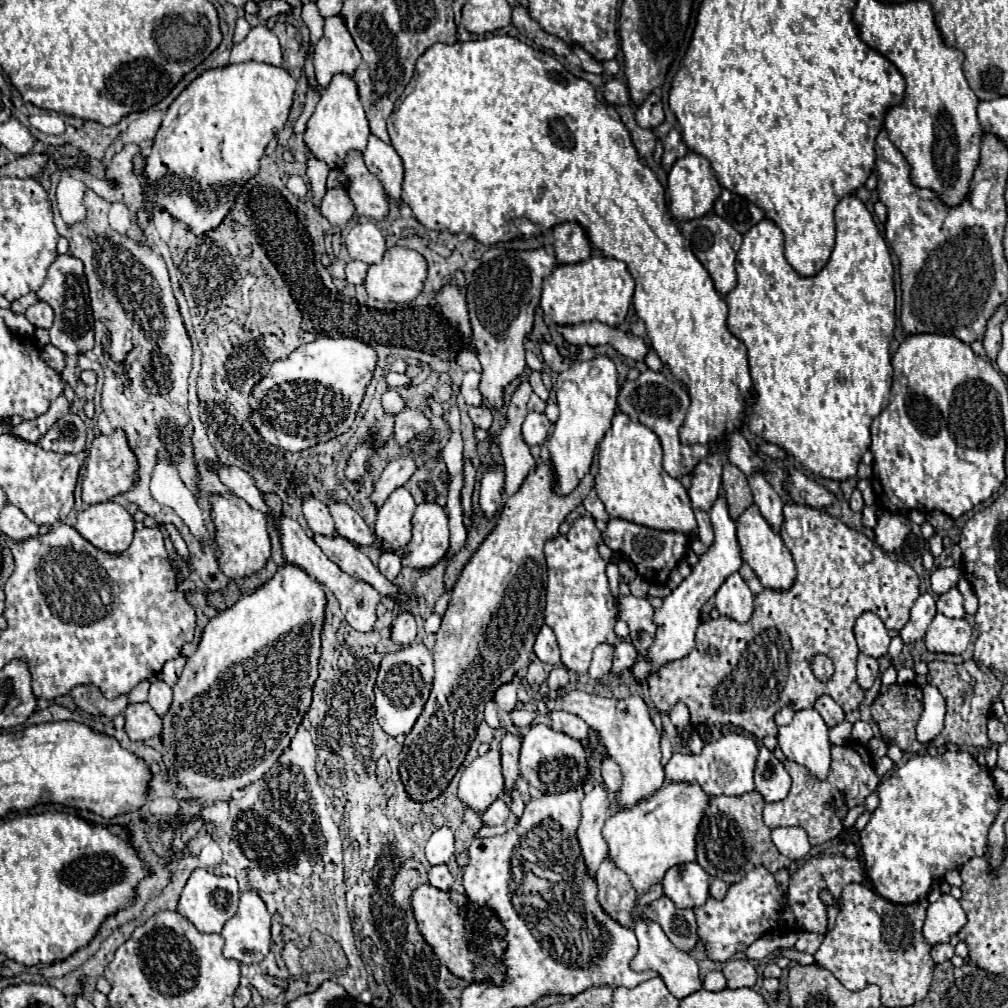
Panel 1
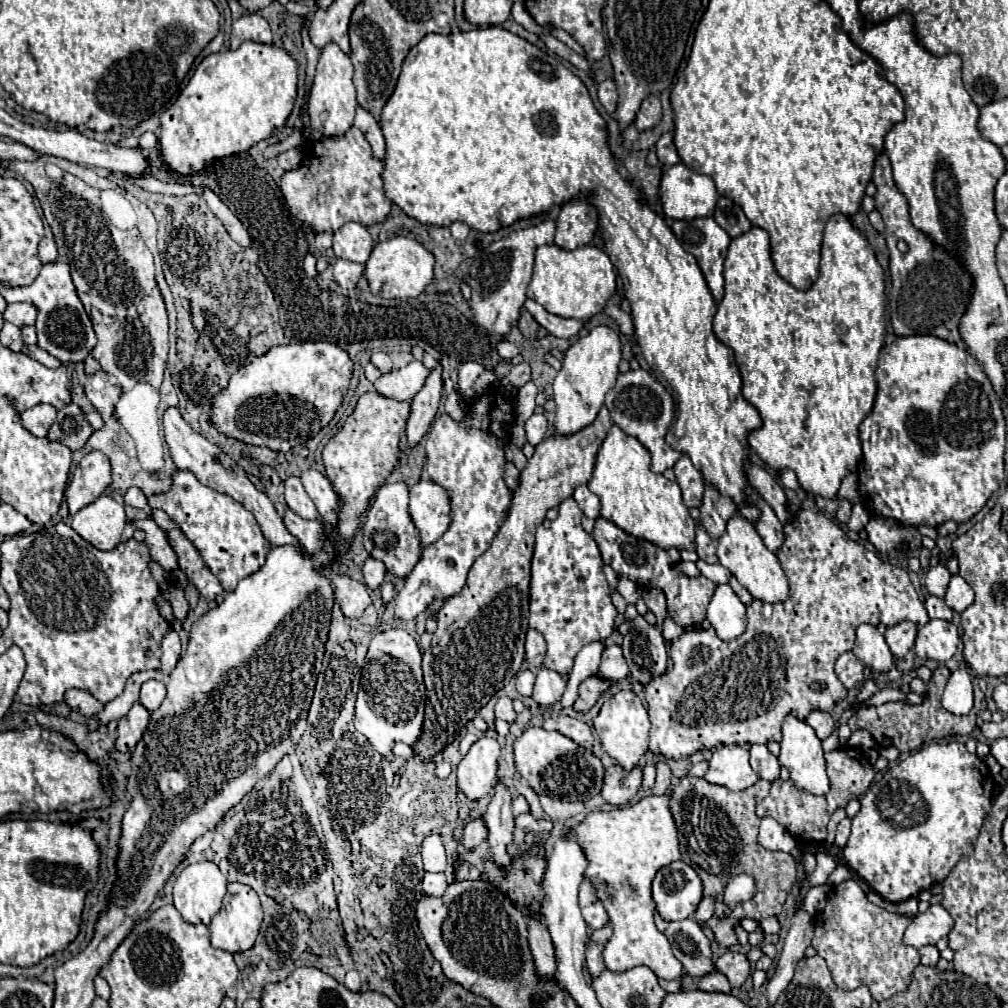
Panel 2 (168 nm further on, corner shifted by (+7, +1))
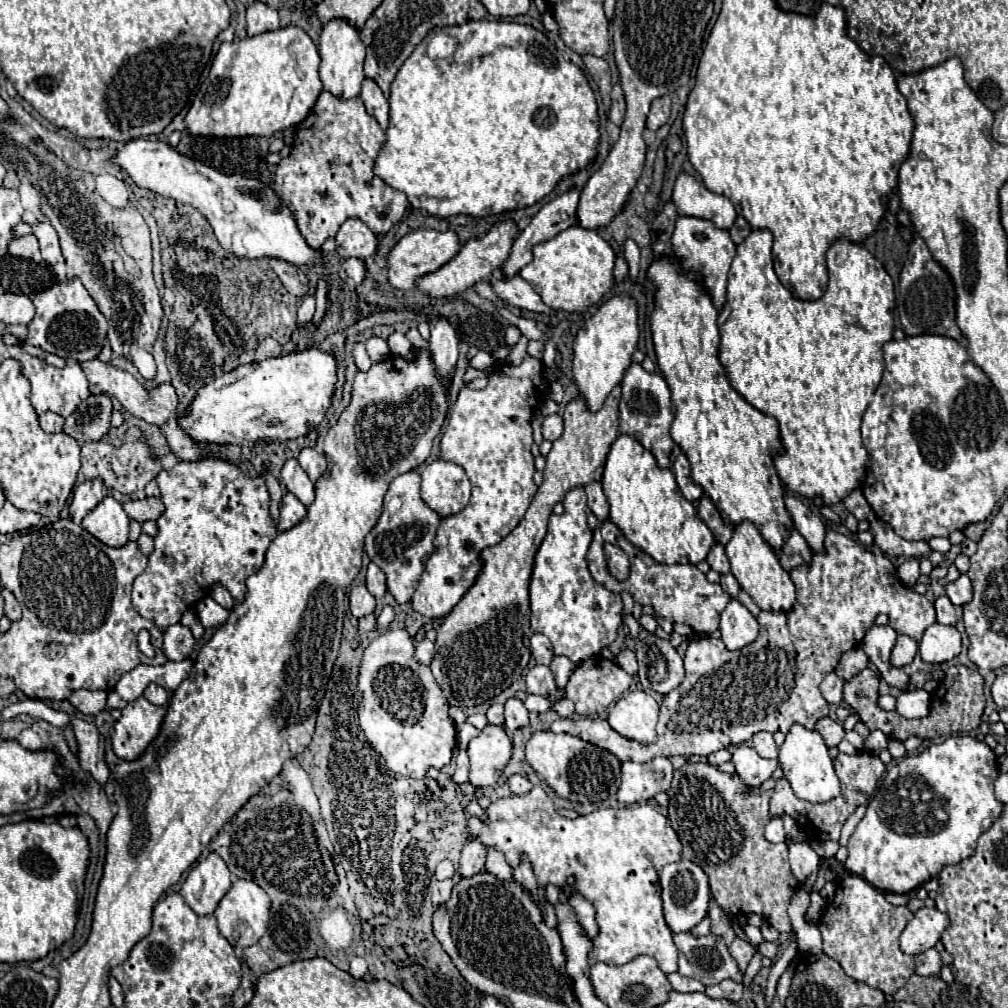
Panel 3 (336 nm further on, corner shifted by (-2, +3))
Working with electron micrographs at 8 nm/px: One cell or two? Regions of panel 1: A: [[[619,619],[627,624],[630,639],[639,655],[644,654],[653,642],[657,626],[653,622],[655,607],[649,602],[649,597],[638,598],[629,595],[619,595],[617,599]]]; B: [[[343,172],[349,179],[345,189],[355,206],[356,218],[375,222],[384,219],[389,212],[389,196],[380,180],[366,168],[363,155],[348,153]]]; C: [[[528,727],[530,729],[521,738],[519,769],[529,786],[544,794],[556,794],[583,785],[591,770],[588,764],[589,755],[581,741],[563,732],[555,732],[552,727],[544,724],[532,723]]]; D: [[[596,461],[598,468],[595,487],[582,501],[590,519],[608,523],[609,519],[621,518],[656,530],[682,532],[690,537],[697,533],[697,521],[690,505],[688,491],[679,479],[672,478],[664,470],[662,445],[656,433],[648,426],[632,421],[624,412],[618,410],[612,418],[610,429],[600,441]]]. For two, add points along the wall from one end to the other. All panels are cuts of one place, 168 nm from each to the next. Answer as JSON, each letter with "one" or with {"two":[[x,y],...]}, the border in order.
{"A":"one","B":"one","C":"one","D":{"two":[[594,487],[597,497],[602,502],[609,518]]}}

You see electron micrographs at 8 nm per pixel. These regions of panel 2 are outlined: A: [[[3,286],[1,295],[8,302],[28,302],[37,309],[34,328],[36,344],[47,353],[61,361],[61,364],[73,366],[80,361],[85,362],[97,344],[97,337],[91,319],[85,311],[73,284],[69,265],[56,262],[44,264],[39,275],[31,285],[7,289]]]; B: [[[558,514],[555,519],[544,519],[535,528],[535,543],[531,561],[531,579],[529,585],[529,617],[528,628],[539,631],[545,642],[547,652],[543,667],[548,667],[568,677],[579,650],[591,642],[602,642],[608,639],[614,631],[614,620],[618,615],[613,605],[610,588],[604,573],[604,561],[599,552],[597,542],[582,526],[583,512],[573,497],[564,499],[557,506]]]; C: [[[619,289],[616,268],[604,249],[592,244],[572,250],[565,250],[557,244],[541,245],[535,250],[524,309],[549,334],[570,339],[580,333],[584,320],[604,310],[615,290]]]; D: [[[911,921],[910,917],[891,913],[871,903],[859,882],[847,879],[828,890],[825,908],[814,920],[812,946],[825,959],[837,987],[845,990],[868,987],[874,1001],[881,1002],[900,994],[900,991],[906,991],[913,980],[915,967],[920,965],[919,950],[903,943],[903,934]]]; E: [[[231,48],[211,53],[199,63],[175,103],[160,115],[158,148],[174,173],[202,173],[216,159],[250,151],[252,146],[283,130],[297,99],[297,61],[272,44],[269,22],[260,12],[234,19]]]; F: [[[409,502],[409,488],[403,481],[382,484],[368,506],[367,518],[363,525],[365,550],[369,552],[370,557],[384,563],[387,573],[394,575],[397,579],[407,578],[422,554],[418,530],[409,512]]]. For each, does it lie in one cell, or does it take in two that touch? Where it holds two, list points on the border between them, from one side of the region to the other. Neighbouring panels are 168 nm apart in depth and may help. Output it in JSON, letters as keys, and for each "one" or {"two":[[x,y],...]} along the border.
{"A":"one","B":"one","C":{"two":[[528,298],[532,298],[549,312],[559,316],[577,318],[582,321]]},"D":"one","E":{"two":[[271,44],[248,40],[243,41],[235,48],[229,48]]},"F":"one"}

